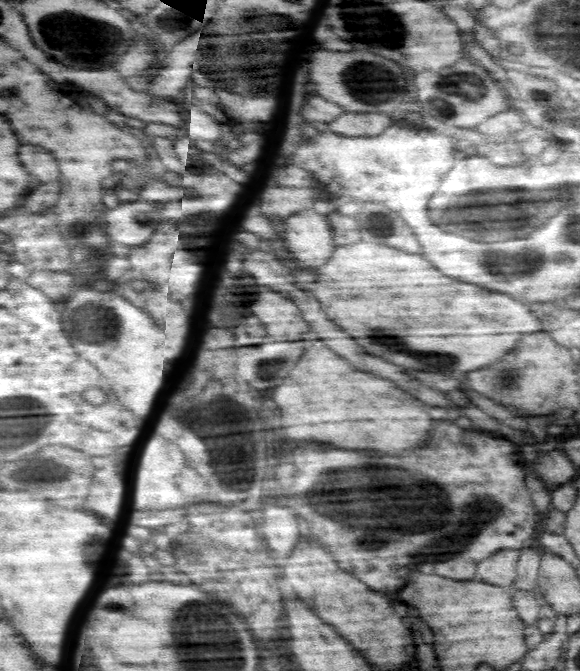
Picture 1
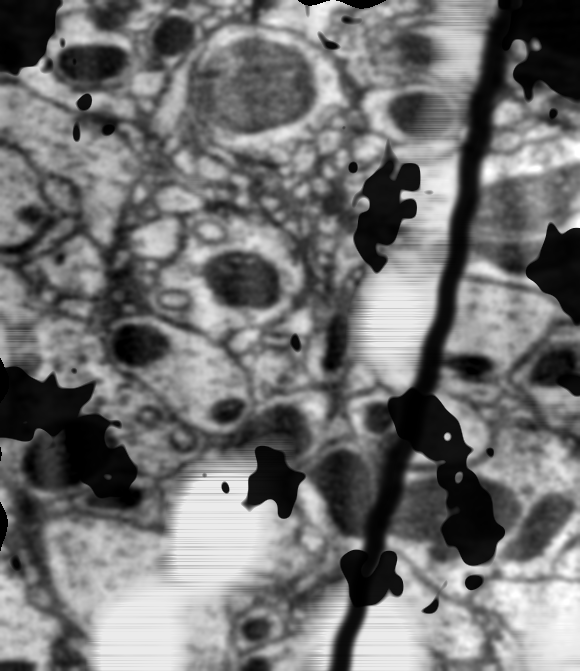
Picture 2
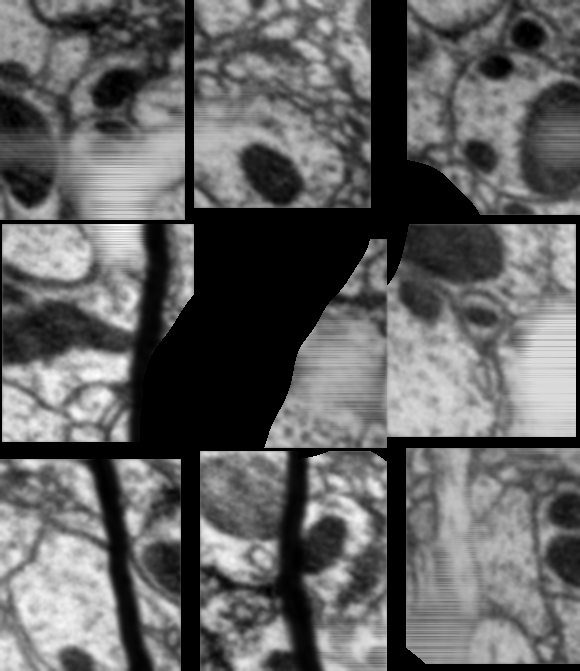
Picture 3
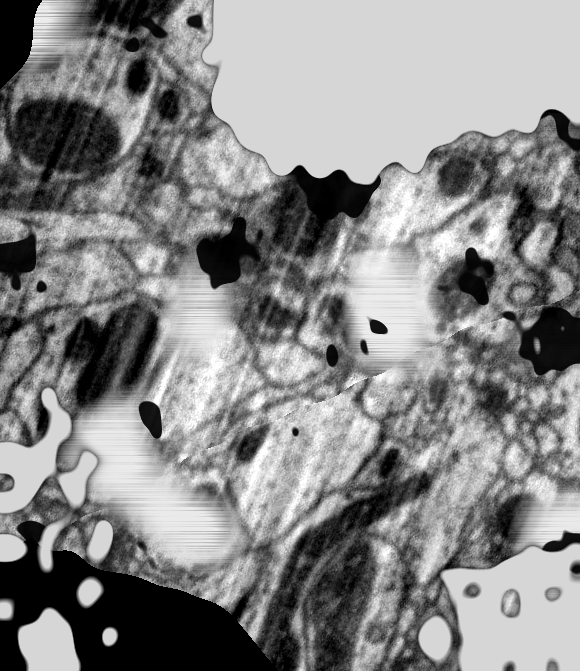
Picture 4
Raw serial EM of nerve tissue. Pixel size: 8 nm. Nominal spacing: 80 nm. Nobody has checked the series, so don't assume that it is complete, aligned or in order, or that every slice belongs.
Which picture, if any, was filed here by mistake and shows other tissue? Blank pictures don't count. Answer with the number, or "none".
none

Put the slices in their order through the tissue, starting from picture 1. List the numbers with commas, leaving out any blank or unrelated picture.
1, 2, 4, 3

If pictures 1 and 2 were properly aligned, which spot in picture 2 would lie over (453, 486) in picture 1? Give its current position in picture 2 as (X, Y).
(519, 486)

